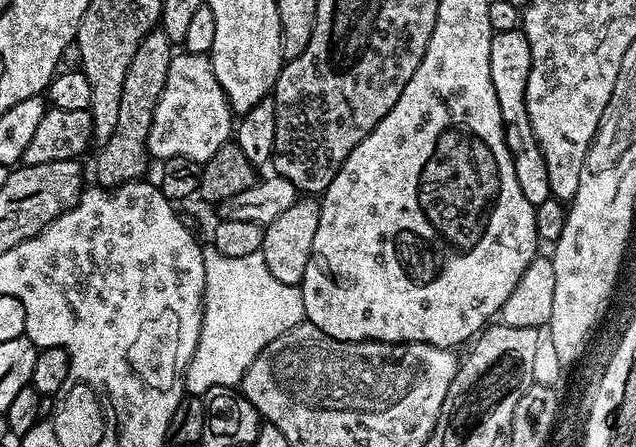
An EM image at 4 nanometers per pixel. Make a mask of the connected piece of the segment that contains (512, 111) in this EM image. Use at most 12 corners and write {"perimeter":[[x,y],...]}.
{"perimeter":[[520,28],[494,33],[491,83],[501,120],[525,145],[515,153],[523,195],[550,200],[525,92],[531,49]]}

